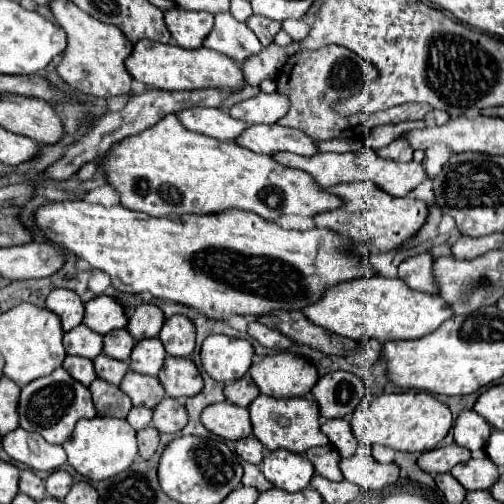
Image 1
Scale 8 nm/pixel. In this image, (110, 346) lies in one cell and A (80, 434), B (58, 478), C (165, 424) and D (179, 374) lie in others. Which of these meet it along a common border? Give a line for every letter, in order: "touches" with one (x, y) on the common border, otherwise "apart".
A: apart
B: apart
C: apart
D: apart

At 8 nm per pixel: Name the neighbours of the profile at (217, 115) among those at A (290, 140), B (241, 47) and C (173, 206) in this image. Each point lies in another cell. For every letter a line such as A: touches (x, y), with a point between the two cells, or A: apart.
A: touches (241, 132)
B: apart
C: touches (200, 132)

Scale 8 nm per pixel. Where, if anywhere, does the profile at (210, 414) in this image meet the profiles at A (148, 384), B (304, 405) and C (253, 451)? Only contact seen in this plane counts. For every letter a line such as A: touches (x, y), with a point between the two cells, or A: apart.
A: apart
B: touches (250, 420)
C: touches (244, 437)

